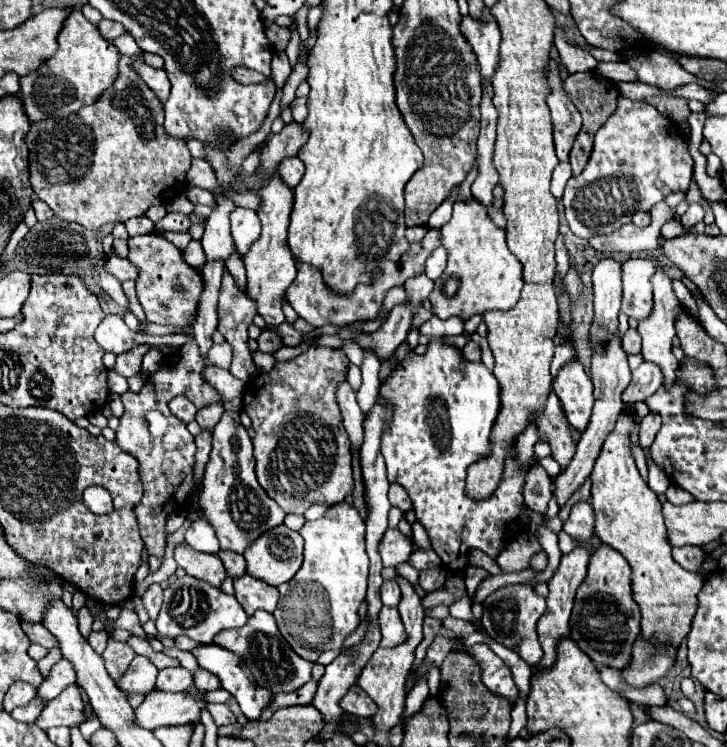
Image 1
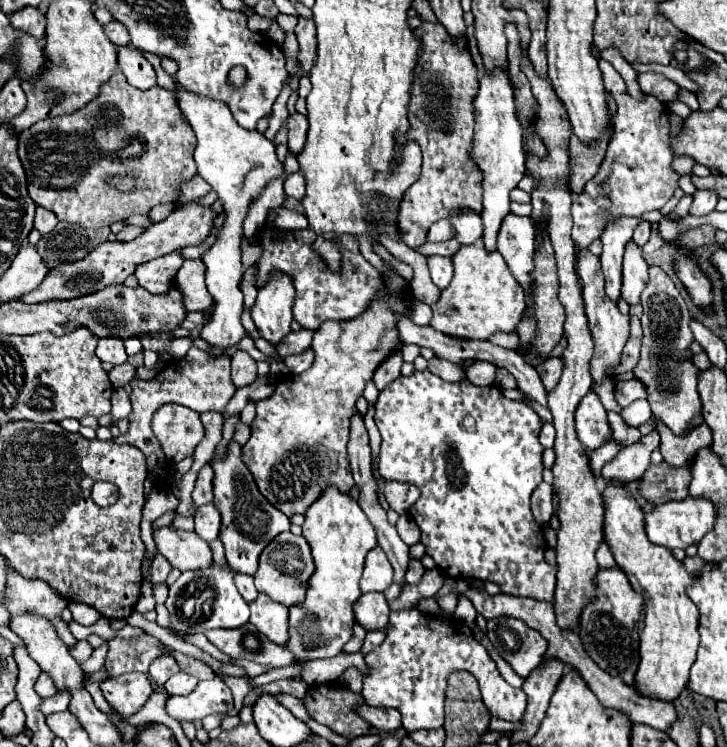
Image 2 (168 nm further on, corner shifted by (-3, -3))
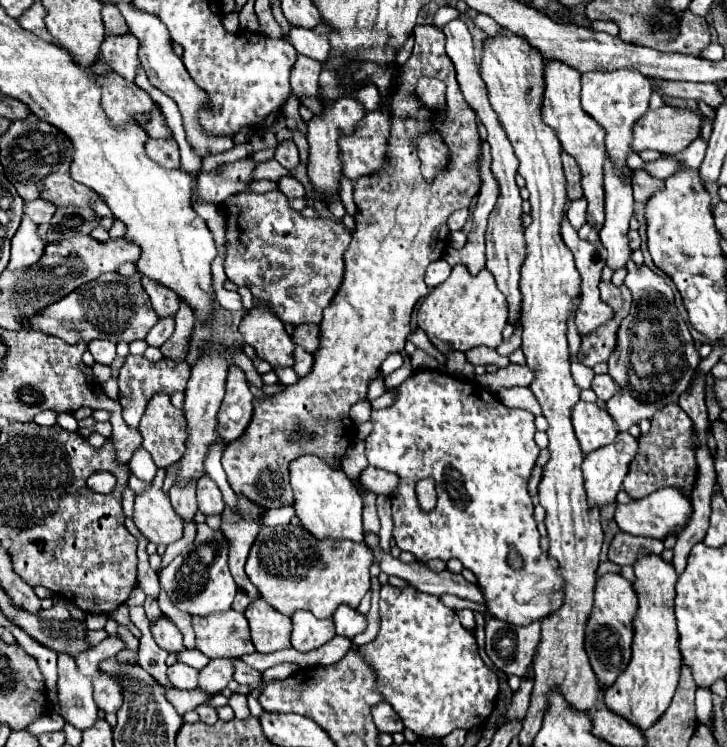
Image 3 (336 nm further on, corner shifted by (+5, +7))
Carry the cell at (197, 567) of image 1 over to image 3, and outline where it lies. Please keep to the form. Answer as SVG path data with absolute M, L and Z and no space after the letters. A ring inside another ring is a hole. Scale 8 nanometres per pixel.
M158 468L150 490L136 496L134 524L150 542L168 546L184 536L184 528L182 528L182 518L174 512L168 496L164 496L160 490L164 476L166 470Z

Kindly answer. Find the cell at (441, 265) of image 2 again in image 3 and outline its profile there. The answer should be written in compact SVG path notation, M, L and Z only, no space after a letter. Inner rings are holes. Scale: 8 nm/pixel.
M440 258L440 260L434 260L434 262L430 262L430 266L428 266L428 270L426 270L426 284L428 284L428 288L436 288L438 284L442 284L448 276L450 276L450 264L444 260L444 258Z

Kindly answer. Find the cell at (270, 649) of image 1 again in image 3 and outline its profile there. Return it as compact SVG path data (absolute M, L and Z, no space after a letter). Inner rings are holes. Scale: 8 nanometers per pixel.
M228 610L208 616L192 616L196 648L208 658L240 658L256 652L248 620L242 612Z

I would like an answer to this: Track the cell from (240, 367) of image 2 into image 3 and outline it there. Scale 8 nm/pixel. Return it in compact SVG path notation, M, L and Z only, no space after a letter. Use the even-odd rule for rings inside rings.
M230 366L226 380L226 396L218 412L216 432L232 442L242 436L252 418L252 392L246 382L246 374L238 366Z

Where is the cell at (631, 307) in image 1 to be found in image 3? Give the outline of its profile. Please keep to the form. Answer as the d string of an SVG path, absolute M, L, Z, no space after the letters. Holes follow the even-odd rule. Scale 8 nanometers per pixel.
M612 162L604 164L604 192L606 192L606 222L600 232L600 242L608 250L606 264L614 272L626 268L632 258L632 248L628 244L628 224L632 218L632 188L622 182L616 172L612 172Z

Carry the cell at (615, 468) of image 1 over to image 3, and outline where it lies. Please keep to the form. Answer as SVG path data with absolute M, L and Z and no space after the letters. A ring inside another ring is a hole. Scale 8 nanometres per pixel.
M644 554L636 558L632 564L636 580L634 590L638 594L638 610L634 616L634 644L632 658L626 668L618 676L618 680L606 688L604 704L630 720L638 728L650 728L668 708L682 668L680 656L680 634L674 616L674 598L676 598L676 570L670 562L666 562L660 554Z

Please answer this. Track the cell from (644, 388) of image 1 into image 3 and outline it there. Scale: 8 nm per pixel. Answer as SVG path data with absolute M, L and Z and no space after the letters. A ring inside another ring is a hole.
M610 374L596 376L594 382L592 382L592 390L596 392L596 396L598 396L600 400L610 400L612 396L616 396L616 394L622 392L620 384L618 384Z

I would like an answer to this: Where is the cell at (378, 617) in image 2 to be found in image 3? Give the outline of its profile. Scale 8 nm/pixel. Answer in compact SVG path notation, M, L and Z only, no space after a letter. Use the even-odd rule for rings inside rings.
M342 604L334 612L334 624L336 624L336 634L354 638L356 634L362 634L366 630L368 620L366 614L358 612L356 608L350 608L348 604Z

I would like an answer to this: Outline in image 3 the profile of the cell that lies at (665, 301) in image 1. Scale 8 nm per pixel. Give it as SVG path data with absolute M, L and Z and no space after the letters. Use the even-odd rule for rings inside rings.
M630 260L626 270L628 270L628 276L626 276L624 284L632 292L634 302L632 302L630 314L620 324L616 352L608 360L608 374L612 378L616 378L618 384L624 388L624 394L614 396L614 400L606 402L606 410L614 418L614 422L618 424L618 430L628 430L632 424L640 422L642 418L652 418L666 404L678 402L682 392L686 392L686 388L690 386L690 380L692 380L696 366L700 362L698 352L694 348L694 340L692 340L690 330L688 330L688 324L684 320L678 320L678 310L674 304L674 292L668 286L668 282L660 274L650 270L646 264L638 266Z

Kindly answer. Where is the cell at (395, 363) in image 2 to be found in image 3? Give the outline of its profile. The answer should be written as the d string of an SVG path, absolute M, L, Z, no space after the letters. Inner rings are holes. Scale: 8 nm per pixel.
M378 370L376 376L372 378L370 386L368 386L368 400L374 400L378 396L382 396L386 392L386 386L384 386L384 378L382 378L382 372Z

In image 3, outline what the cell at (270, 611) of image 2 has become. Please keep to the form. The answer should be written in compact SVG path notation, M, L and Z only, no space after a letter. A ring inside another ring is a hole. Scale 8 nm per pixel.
M264 598L252 600L244 616L250 622L252 642L258 652L266 654L290 648L290 618L272 608Z

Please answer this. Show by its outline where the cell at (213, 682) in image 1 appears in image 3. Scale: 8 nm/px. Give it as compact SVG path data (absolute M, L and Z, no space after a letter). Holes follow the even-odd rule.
M160 618L156 626L152 626L152 636L158 642L160 648L164 648L168 654L178 654L184 650L182 644L182 632L176 628L174 622Z

